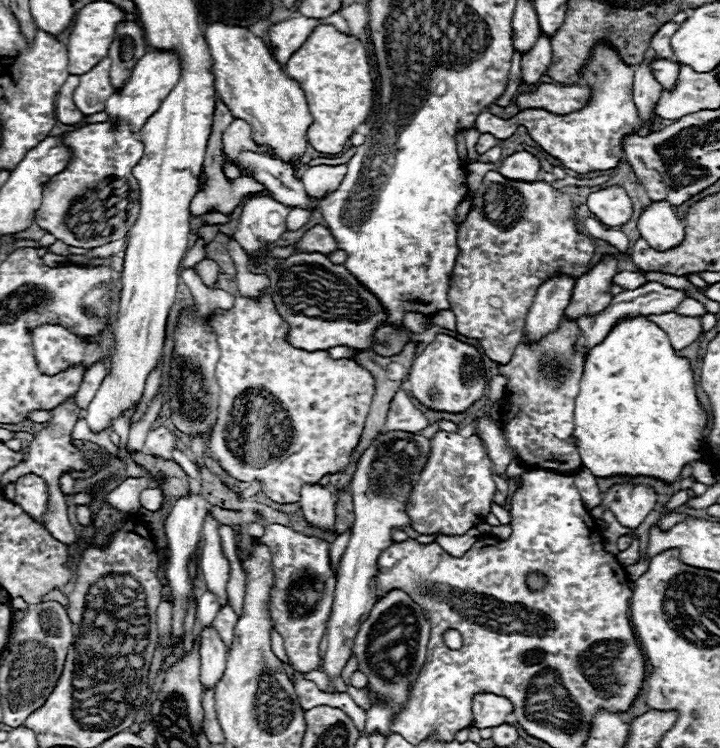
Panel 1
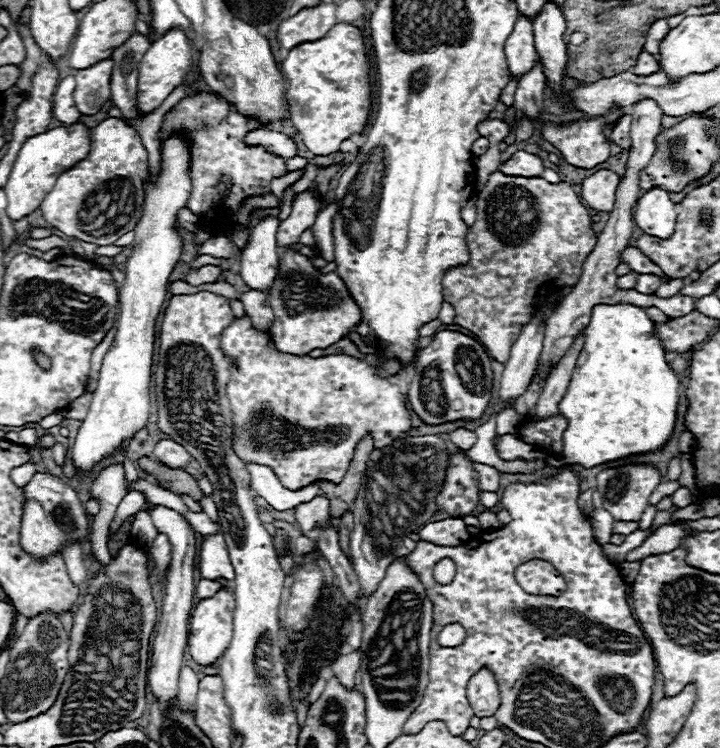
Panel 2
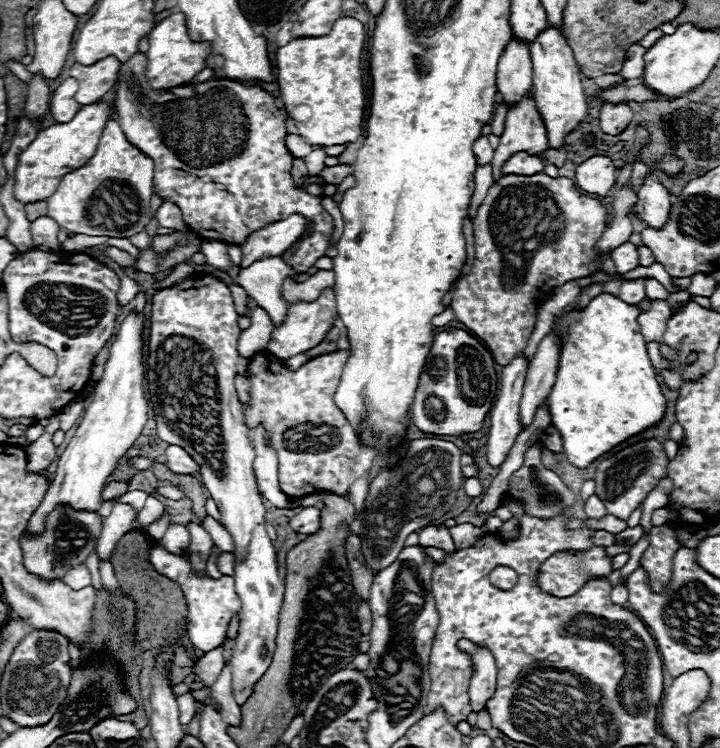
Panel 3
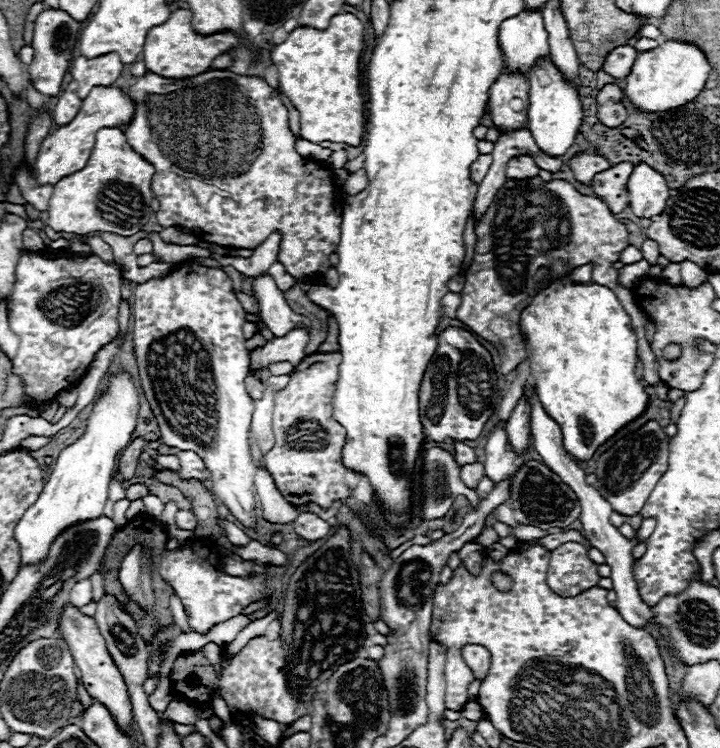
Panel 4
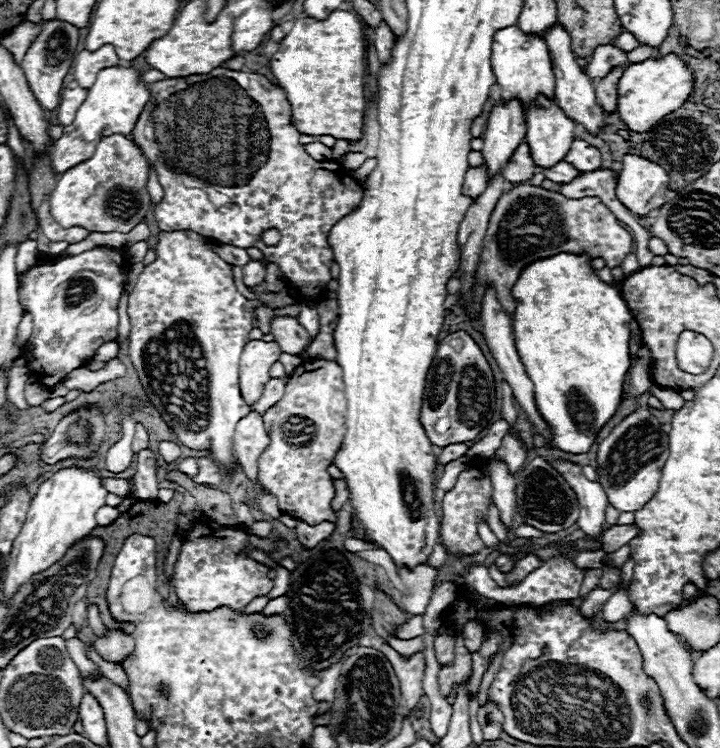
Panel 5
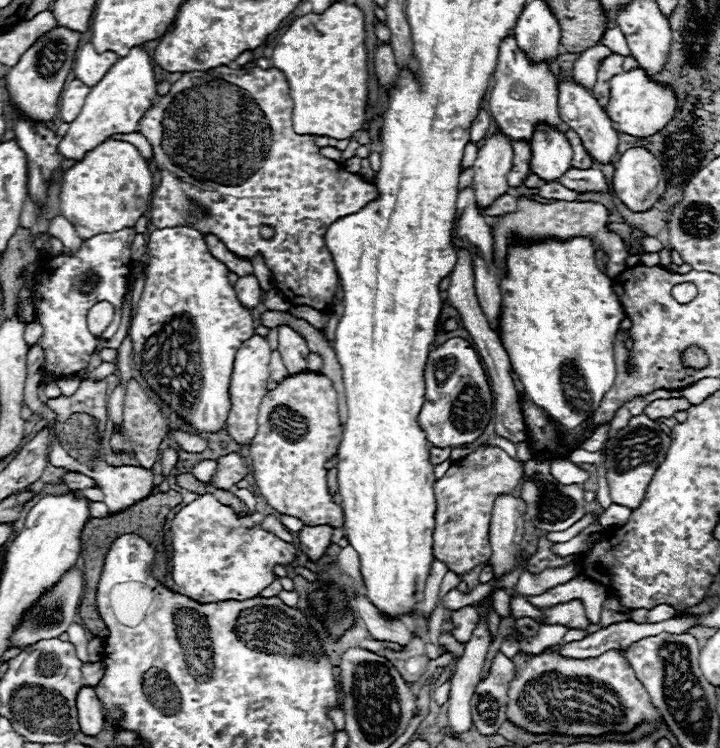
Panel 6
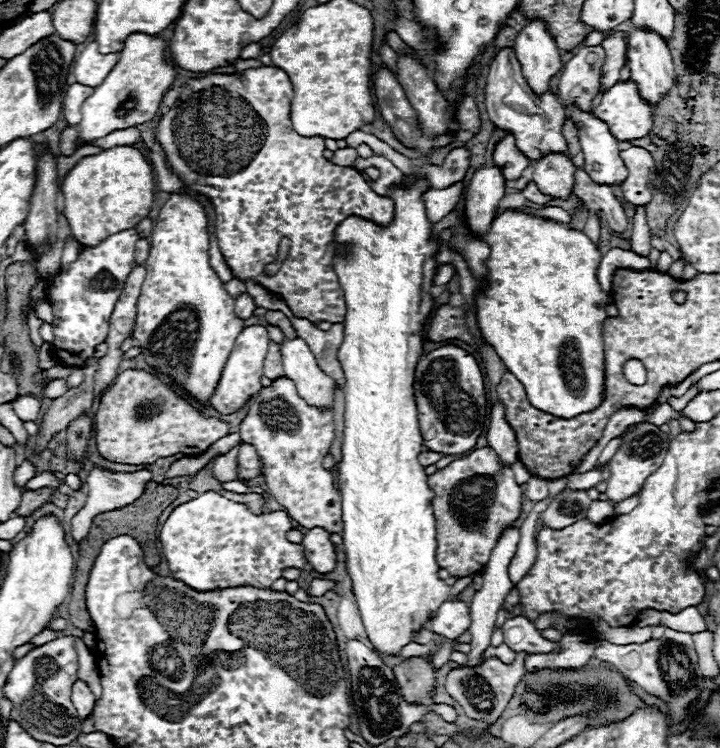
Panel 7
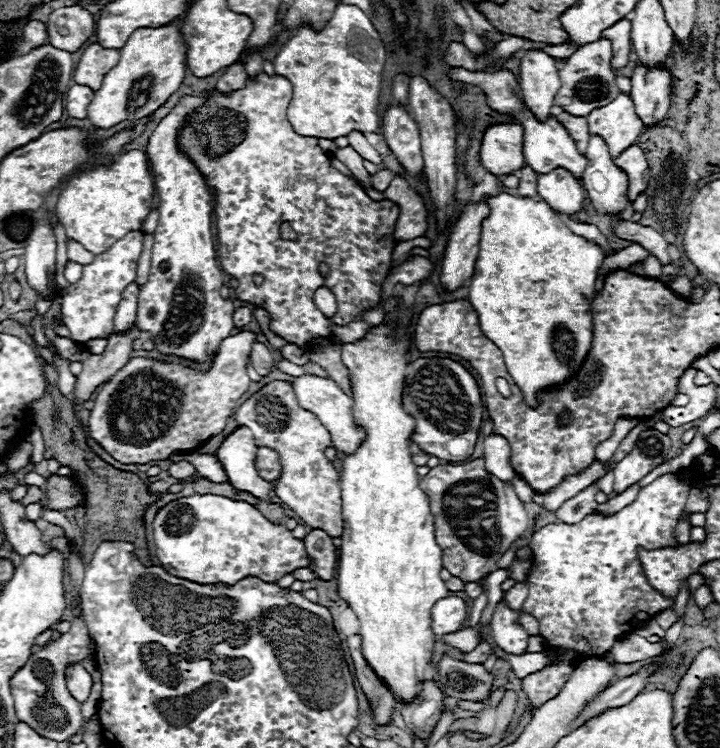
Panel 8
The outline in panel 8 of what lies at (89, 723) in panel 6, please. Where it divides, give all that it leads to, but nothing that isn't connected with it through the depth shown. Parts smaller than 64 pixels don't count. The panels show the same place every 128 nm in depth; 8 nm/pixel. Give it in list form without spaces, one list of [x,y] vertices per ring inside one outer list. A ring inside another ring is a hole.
[[[74,664],[70,668],[70,672],[66,672],[66,684],[70,688],[70,694],[80,702],[84,704],[90,696],[90,690],[92,690],[92,678],[90,674],[84,670],[82,664]]]

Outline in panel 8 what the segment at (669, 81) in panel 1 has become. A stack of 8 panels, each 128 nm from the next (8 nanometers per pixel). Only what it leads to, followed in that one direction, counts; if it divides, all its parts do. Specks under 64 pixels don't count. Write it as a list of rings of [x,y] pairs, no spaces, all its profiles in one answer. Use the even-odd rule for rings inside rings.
[[[600,38],[590,46],[582,46],[578,52],[574,52],[560,68],[562,88],[554,96],[554,106],[562,106],[566,112],[574,116],[586,116],[594,108],[600,108],[602,104],[614,100],[614,96],[618,96],[620,90],[616,86],[616,74],[610,68],[610,58],[612,58],[612,44],[606,38]]]

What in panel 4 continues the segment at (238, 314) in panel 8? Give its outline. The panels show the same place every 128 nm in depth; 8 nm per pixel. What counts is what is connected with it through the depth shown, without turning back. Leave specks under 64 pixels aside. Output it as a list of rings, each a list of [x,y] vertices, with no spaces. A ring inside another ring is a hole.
[[[272,232],[260,246],[256,246],[252,250],[250,258],[222,257],[215,250],[210,250],[210,257],[218,261],[223,267],[234,266],[240,274],[250,278],[250,276],[258,276],[258,272],[266,272],[276,262],[276,256],[280,250],[280,240],[282,240],[282,234]]]

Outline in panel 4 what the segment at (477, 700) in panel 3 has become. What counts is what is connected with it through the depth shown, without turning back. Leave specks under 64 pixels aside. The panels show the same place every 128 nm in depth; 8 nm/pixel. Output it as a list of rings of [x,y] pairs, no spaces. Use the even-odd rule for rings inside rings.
[[[476,644],[464,646],[462,648],[462,658],[470,666],[470,670],[474,672],[474,678],[478,678],[478,680],[486,678],[492,658],[490,658],[490,652],[484,646],[476,646]]]

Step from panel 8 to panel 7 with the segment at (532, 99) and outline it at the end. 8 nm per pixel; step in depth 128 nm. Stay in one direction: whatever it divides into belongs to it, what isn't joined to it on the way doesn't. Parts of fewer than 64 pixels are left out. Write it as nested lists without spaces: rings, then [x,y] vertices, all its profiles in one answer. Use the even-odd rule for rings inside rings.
[[[536,18],[524,24],[524,28],[516,36],[514,52],[534,92],[544,92],[550,78],[562,68],[560,50],[554,36],[548,32],[544,20]]]

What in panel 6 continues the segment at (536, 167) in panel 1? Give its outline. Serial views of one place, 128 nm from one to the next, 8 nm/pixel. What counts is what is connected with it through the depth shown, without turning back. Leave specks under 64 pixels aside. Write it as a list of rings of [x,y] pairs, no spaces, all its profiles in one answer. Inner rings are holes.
[[[516,140],[512,148],[514,148],[514,166],[508,172],[506,180],[508,180],[508,186],[516,188],[516,186],[522,186],[530,174],[530,144]]]

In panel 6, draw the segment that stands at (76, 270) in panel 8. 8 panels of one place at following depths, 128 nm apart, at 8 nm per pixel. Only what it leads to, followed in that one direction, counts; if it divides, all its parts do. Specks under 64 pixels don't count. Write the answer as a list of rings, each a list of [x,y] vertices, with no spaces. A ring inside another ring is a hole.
[[[54,218],[50,222],[48,232],[64,244],[64,252],[66,254],[74,254],[80,248],[80,244],[82,244],[82,238],[74,230],[74,226],[68,220],[64,220],[64,218]]]

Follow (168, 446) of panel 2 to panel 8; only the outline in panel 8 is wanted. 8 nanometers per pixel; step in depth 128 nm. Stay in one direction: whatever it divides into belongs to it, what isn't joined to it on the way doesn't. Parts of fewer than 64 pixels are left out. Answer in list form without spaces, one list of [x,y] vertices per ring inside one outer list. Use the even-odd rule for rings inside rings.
[[[258,448],[258,452],[256,452],[256,470],[264,480],[272,482],[280,474],[278,454],[270,448]]]

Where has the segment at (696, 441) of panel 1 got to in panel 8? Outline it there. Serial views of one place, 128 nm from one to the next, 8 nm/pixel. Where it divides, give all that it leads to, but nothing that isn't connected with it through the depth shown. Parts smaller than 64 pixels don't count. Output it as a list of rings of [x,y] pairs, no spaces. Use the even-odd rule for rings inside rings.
[[[502,192],[498,196],[490,196],[488,204],[490,216],[482,222],[480,254],[470,278],[468,300],[478,314],[478,324],[484,336],[502,350],[504,364],[520,386],[524,400],[536,408],[536,394],[550,386],[560,386],[578,374],[592,348],[594,324],[588,302],[596,292],[598,268],[602,266],[604,254],[594,242],[570,232],[544,200],[516,198]]]

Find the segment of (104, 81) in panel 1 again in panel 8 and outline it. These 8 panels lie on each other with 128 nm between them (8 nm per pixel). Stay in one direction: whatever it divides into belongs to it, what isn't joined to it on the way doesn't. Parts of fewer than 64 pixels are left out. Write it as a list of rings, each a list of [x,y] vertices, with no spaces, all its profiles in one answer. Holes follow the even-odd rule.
[[[90,44],[74,70],[74,82],[98,90],[102,86],[104,76],[110,72],[110,68],[114,68],[114,64],[118,64],[118,60],[118,50],[106,50],[100,44]]]

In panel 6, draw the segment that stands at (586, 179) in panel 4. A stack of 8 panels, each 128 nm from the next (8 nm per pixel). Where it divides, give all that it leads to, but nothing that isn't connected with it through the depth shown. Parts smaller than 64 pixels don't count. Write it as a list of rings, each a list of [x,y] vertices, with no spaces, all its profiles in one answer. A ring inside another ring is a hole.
[[[566,130],[566,136],[570,140],[570,146],[574,150],[574,158],[572,158],[572,166],[574,168],[592,168],[592,158],[590,154],[586,152],[582,140],[578,138],[578,134],[574,130]]]

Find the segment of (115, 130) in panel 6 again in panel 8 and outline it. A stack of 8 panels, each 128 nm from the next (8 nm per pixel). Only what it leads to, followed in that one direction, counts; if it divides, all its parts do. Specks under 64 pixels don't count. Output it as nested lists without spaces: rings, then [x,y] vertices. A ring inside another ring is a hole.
[[[174,24],[162,28],[138,28],[120,50],[120,62],[106,74],[104,84],[88,104],[94,128],[112,128],[124,120],[140,120],[154,114],[174,94],[186,74],[186,44]]]

